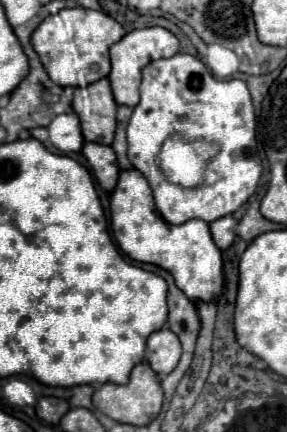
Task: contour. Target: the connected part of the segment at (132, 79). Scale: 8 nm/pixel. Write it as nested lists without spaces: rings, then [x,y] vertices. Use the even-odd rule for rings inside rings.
[[[164,27],[136,29],[136,31],[126,33],[118,43],[114,43],[110,47],[112,71],[110,71],[108,79],[110,79],[110,85],[112,85],[114,101],[118,105],[136,107],[136,103],[140,101],[140,91],[138,89],[140,89],[140,81],[142,81],[142,69],[156,59],[168,59],[176,53],[178,53],[178,39]]]

